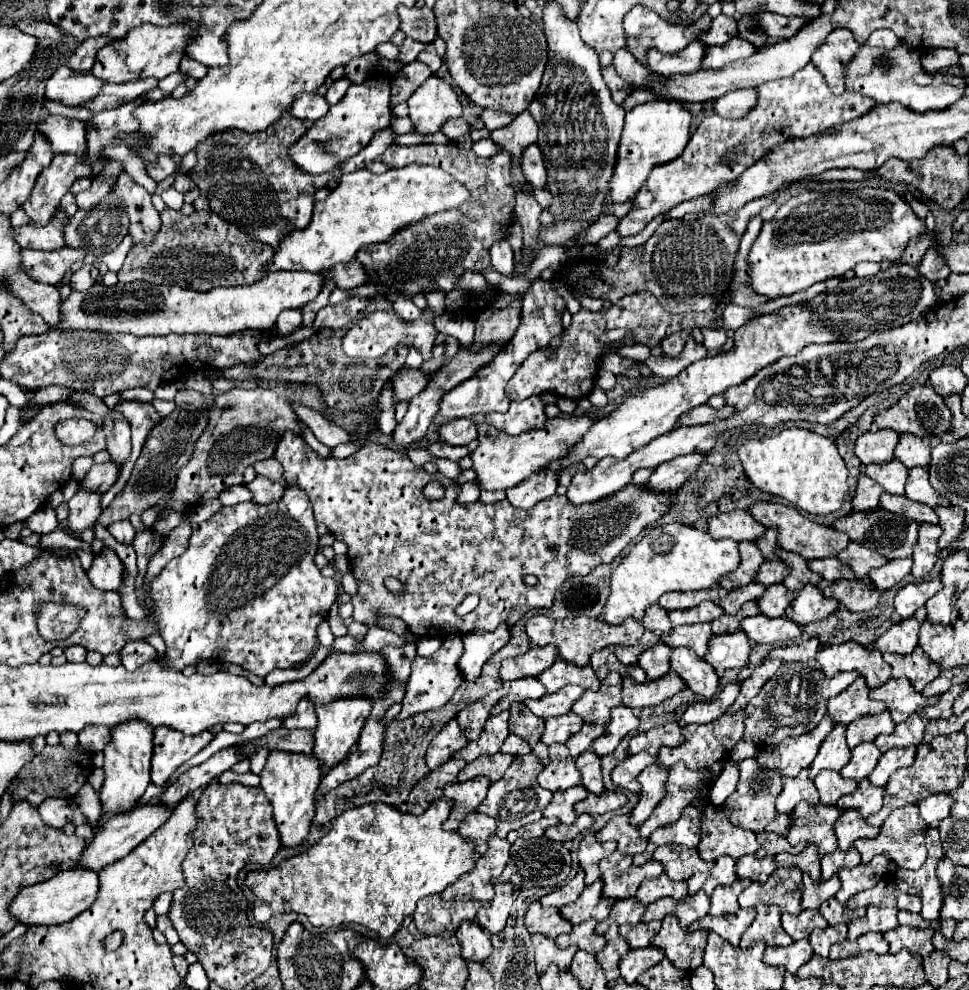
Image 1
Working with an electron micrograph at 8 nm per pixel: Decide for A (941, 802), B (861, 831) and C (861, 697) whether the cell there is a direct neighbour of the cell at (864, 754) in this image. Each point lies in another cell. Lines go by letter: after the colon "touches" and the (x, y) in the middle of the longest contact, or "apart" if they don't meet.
A: apart
B: apart
C: apart

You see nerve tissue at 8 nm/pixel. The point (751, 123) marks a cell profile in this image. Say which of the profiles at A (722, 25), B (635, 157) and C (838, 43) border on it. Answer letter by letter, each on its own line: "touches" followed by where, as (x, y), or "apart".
A: apart
B: touches (660, 166)
C: touches (825, 79)

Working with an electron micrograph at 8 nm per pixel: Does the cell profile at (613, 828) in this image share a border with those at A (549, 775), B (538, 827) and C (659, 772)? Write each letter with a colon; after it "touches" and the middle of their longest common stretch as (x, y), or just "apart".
A: apart
B: apart
C: touches (631, 822)

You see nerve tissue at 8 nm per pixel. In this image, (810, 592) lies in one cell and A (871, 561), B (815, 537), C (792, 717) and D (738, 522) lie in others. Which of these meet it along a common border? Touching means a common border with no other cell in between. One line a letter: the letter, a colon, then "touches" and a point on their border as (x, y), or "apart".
A: apart
B: apart
C: apart
D: apart

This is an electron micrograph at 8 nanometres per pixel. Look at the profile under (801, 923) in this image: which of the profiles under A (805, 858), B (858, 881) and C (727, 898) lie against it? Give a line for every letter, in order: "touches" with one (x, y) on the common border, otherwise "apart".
A: apart
B: apart
C: apart

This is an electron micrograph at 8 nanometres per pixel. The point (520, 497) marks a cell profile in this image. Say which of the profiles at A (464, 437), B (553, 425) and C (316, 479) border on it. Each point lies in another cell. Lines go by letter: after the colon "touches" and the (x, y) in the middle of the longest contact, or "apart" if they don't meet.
A: apart
B: touches (521, 481)
C: touches (530, 507)

